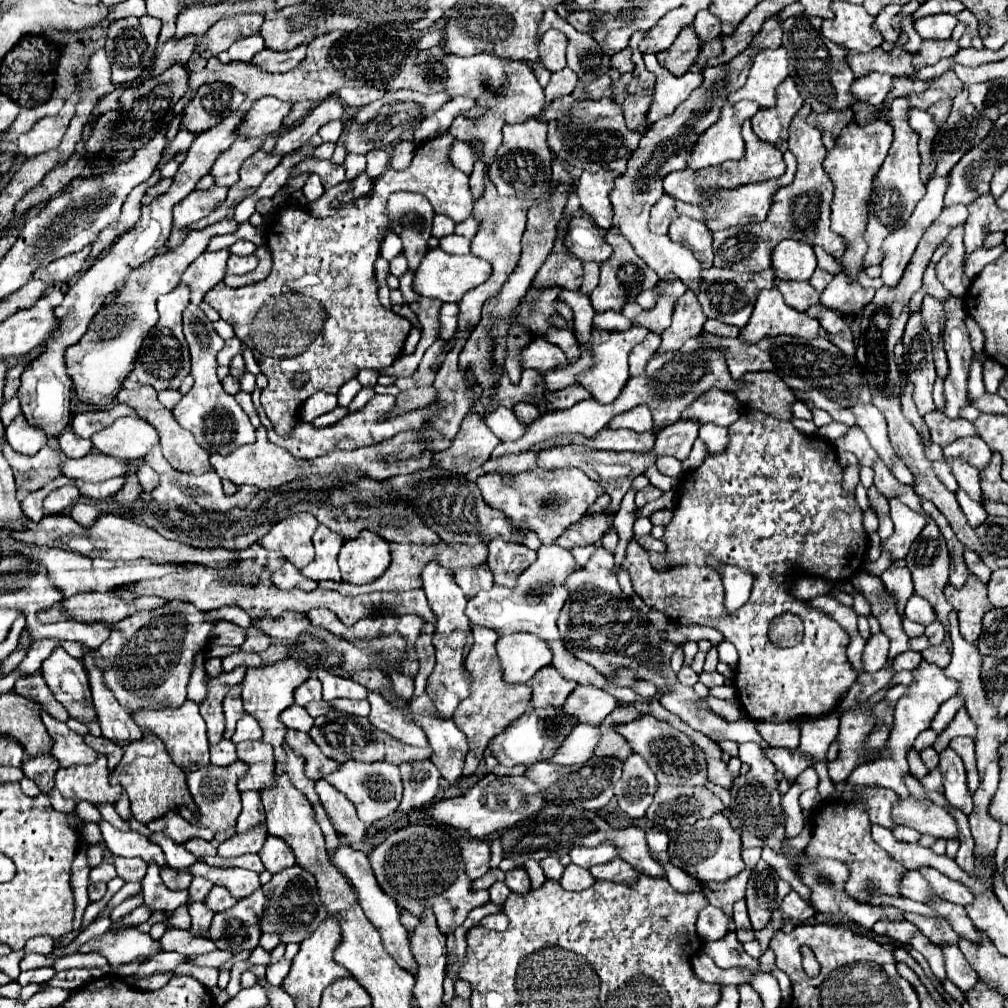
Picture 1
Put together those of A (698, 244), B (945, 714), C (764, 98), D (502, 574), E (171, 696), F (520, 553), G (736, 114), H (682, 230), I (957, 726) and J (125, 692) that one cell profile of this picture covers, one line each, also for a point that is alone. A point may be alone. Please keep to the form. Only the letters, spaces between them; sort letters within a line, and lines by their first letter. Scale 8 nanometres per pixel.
A H
B
C
D F
E J
G
I

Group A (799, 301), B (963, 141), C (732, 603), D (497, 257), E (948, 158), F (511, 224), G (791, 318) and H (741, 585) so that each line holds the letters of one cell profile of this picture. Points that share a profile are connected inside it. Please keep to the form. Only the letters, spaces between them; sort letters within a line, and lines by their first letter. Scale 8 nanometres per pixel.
A
B E
C H
D F
G

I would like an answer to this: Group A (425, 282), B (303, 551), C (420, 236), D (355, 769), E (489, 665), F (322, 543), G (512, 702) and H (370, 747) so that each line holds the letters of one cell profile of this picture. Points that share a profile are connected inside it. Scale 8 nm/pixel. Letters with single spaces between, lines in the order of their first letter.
A
B
C
D
E G
F
H

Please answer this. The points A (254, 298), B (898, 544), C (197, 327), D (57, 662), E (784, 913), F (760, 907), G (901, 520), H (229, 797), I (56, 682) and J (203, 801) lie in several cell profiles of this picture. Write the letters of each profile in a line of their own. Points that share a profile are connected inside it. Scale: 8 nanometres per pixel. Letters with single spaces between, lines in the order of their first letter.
A
B G
C
D I
E
F
H J

